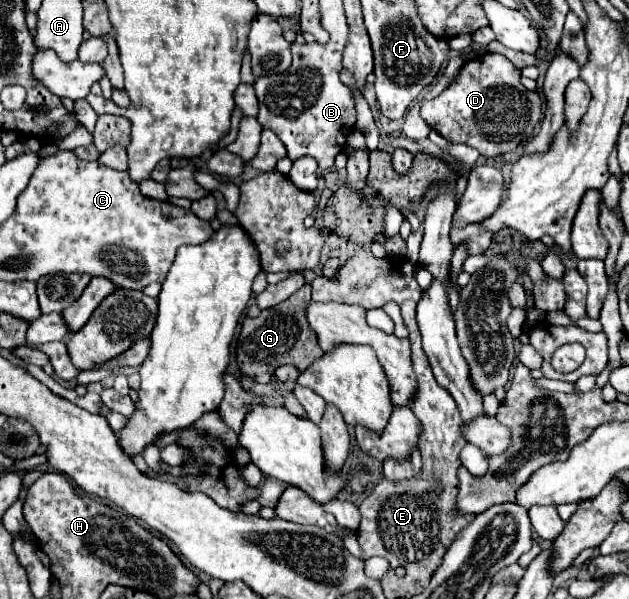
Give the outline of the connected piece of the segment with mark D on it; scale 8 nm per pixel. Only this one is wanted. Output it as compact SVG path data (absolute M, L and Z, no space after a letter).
M484 53L468 61L438 97L424 101L420 115L448 141L470 145L484 157L498 157L516 151L532 137L542 117L542 101L538 93L522 87L520 69L504 55Z

